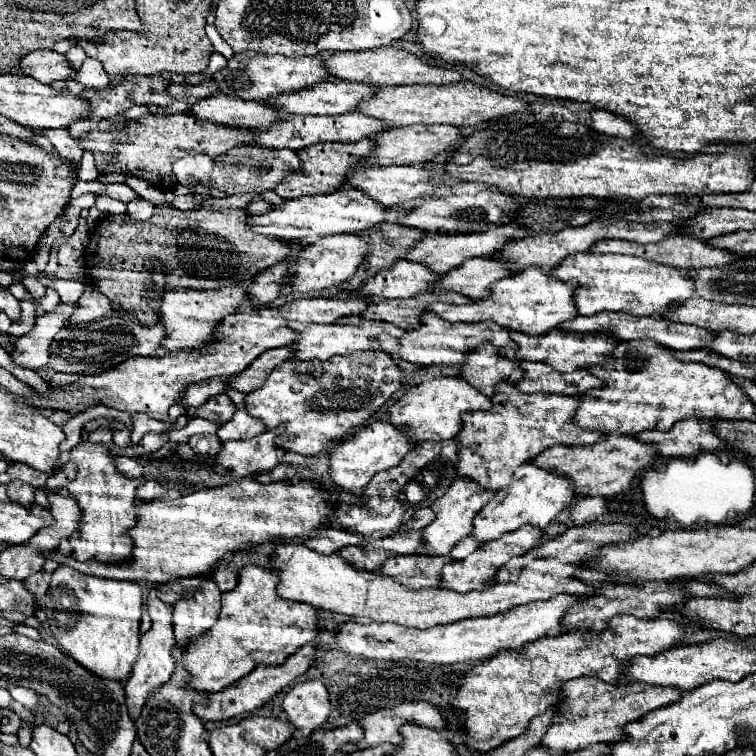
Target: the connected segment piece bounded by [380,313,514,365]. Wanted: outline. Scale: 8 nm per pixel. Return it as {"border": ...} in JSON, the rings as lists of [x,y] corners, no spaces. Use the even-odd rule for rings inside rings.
{"border":[[[436,313],[422,315],[422,325],[414,331],[408,331],[404,337],[396,339],[390,335],[382,335],[382,351],[392,357],[416,363],[416,365],[462,365],[472,349],[490,341],[494,347],[514,347],[510,341],[510,329],[498,327],[496,323],[448,323],[442,321]]]}

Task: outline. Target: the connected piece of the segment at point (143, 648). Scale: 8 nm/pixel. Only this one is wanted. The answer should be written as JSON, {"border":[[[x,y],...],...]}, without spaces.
{"border":[[[154,587],[146,599],[148,603],[148,613],[152,619],[152,629],[146,631],[140,637],[140,649],[138,649],[138,661],[134,663],[132,675],[126,681],[126,705],[130,711],[130,717],[136,719],[138,711],[142,711],[142,705],[146,703],[150,691],[154,687],[160,687],[162,683],[166,683],[166,679],[170,679],[170,675],[174,673],[174,657],[172,657],[172,649],[176,647],[174,641],[174,633],[172,633],[172,613],[174,607],[168,603],[162,603],[158,597],[158,587]]]}

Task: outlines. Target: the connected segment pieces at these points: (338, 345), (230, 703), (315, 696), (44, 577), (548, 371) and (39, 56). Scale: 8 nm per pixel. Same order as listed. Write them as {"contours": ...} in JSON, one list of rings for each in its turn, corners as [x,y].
{"contours":[[[[362,321],[358,325],[338,325],[338,323],[286,323],[288,327],[292,327],[294,331],[298,331],[298,339],[294,343],[296,355],[294,359],[330,359],[334,355],[348,355],[348,353],[356,353],[356,351],[368,351],[368,349],[378,349],[378,335],[384,333],[382,323],[378,321]]],[[[306,643],[304,647],[300,647],[294,655],[290,655],[286,659],[286,663],[280,665],[258,665],[250,675],[242,677],[238,683],[218,691],[218,693],[210,693],[210,703],[206,707],[196,705],[194,713],[204,719],[204,721],[222,721],[222,719],[230,719],[230,717],[238,717],[242,713],[254,711],[258,707],[262,707],[264,703],[268,703],[274,695],[278,695],[290,681],[294,681],[298,675],[302,675],[304,671],[308,671],[308,667],[312,665],[314,657],[316,657],[316,645],[314,643]]],[[[318,679],[298,683],[286,693],[282,709],[286,711],[288,721],[296,725],[294,737],[306,737],[312,731],[320,729],[320,725],[330,715],[328,691]]],[[[38,571],[38,573],[30,575],[24,583],[26,583],[26,587],[28,587],[36,597],[40,597],[40,595],[44,595],[44,593],[48,591],[50,579],[52,579],[52,573],[48,573],[48,571]]],[[[520,361],[520,367],[526,371],[522,381],[518,381],[518,389],[524,393],[548,391],[556,395],[582,395],[588,389],[602,387],[602,379],[590,375],[588,369],[560,373],[542,361]]],[[[32,51],[28,53],[20,63],[24,75],[30,75],[38,79],[40,83],[54,83],[64,81],[68,77],[76,77],[76,69],[70,65],[70,61],[56,51]]]]}

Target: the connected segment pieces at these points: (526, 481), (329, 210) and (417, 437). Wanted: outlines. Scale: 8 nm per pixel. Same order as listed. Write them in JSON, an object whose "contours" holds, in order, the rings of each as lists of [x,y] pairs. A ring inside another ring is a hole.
{"contours":[[[[524,463],[514,473],[510,487],[498,491],[494,499],[490,499],[490,503],[482,507],[482,511],[478,511],[478,515],[474,517],[474,537],[486,543],[502,537],[504,533],[516,531],[522,525],[534,525],[544,529],[574,501],[574,497],[576,497],[576,491],[574,491],[572,479],[568,479],[566,475],[558,475],[554,471],[542,469],[534,463]]],[[[342,189],[334,191],[330,195],[314,195],[314,197],[302,197],[286,201],[284,205],[274,205],[270,213],[266,215],[248,215],[248,223],[254,231],[270,237],[291,241],[306,237],[328,237],[328,235],[340,235],[340,233],[356,233],[366,231],[372,227],[380,227],[382,215],[388,209],[374,201],[372,197],[364,195],[356,189]]],[[[436,377],[420,385],[410,387],[410,391],[390,407],[390,423],[408,427],[414,441],[446,441],[454,439],[462,431],[462,415],[466,411],[490,411],[492,401],[476,387],[466,383],[462,377]]]]}

